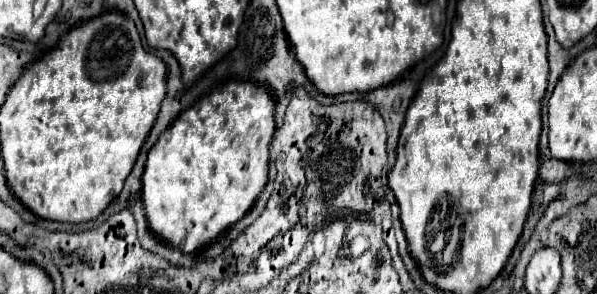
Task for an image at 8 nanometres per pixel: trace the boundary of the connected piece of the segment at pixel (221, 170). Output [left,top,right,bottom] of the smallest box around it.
[141,80,275,254]

